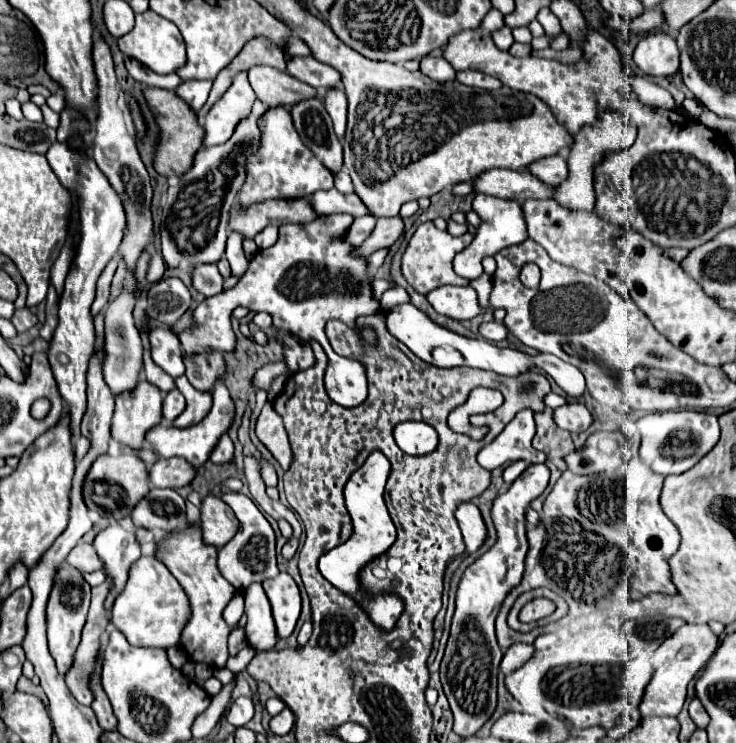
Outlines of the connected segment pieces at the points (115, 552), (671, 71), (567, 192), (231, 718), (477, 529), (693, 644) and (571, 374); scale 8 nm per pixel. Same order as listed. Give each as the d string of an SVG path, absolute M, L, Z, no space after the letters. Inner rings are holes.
M119 523L109 525L105 531L101 531L95 537L95 549L105 563L105 575L113 577L113 581L115 581L115 587L109 593L107 605L105 605L109 611L115 597L127 583L131 563L135 563L141 557L141 549L139 549L135 535Z
M651 31L635 49L635 63L647 75L675 75L679 69L679 49L669 33Z
M601 111L595 125L585 125L575 135L575 145L569 151L569 179L555 187L555 201L569 209L587 209L593 211L595 195L593 195L593 169L613 151L623 151L635 143L637 127L627 119L627 115L619 115L615 111Z
M239 697L231 709L229 709L229 715L227 715L227 721L235 727L243 727L247 725L251 719L253 719L253 713L255 713L255 707L253 707L253 701L249 697Z
M459 505L455 511L455 519L461 527L467 551L475 553L487 539L487 527L483 523L481 511L477 509L477 505Z
M683 625L669 639L665 639L651 657L653 675L645 687L643 701L639 705L643 717L651 715L671 715L677 717L687 695L689 681L705 667L719 645L719 637L711 631L709 625Z
M539 353L535 357L535 365L539 365L549 377L553 377L553 381L565 393L569 393L571 397L583 395L583 391L585 391L585 377L583 377L583 373L577 367L561 361L559 357L555 357L551 353Z

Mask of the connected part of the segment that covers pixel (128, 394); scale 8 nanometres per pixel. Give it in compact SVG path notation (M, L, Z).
M139 381L133 391L125 391L115 399L111 435L125 449L143 449L145 433L161 423L161 393L155 385Z

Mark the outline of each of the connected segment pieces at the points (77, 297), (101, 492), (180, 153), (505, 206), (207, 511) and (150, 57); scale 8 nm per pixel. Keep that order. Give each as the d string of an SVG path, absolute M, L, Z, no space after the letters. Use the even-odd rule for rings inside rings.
M55 141L47 151L47 161L61 181L61 185L75 195L77 201L77 213L79 213L79 227L81 227L81 241L77 245L75 259L69 267L65 287L61 293L59 303L59 325L55 329L55 337L49 345L49 361L55 373L57 389L61 399L67 403L67 415L69 415L69 427L71 435L79 437L79 423L83 419L83 411L87 411L87 367L89 359L93 355L95 345L95 329L93 329L93 317L91 317L91 303L95 299L95 285L103 271L103 267L109 263L109 259L115 255L125 229L125 211L123 205L97 167L97 163L85 155L81 149L73 149L67 143Z
M123 453L119 457L101 455L89 469L83 485L83 497L87 507L101 513L103 517L113 519L129 517L133 507L139 503L139 499L143 499L143 495L147 495L147 491L149 491L149 473L145 469L145 463L133 453Z
M149 87L149 89L145 89L145 99L161 127L161 143L157 149L155 169L157 169L157 173L161 173L165 177L169 177L169 175L181 177L183 173L187 173L191 169L195 151L199 151L203 147L203 127L197 121L197 113L191 111L191 107L175 91Z
M475 193L473 197L473 211L479 215L481 223L477 227L477 235L471 241L471 245L467 249L463 249L455 261L453 261L453 269L457 275L473 281L483 273L481 267L481 259L487 255L495 255L497 251L523 243L527 239L527 227L525 227L525 219L523 219L523 211L521 205L517 201L511 199L495 199L491 195L483 195L483 193Z
M207 495L201 505L201 531L203 541L217 549L225 547L235 537L239 523L233 511L219 499Z
M151 9L141 15L135 15L135 27L127 35L119 37L117 45L123 55L147 65L155 73L175 73L175 69L185 63L185 43L179 29Z

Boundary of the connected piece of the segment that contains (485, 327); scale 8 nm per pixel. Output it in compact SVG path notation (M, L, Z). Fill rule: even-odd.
M491 321L491 323L481 323L479 335L485 337L487 341L505 341L509 337L509 331L507 331L507 327L503 323Z

